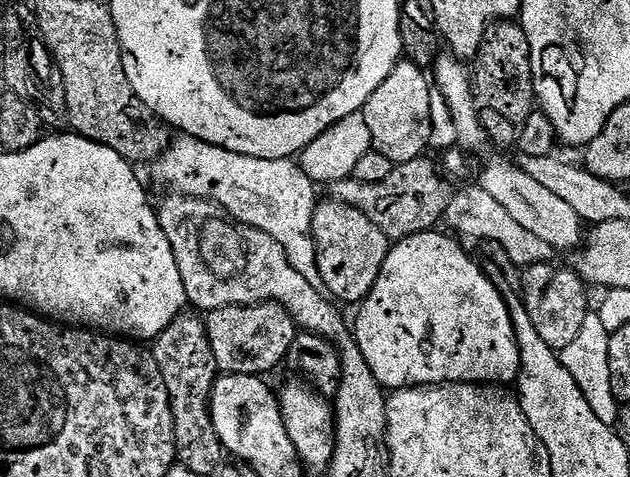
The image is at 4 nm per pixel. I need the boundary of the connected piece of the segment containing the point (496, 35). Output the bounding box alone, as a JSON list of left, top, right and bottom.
[473,19,537,125]

